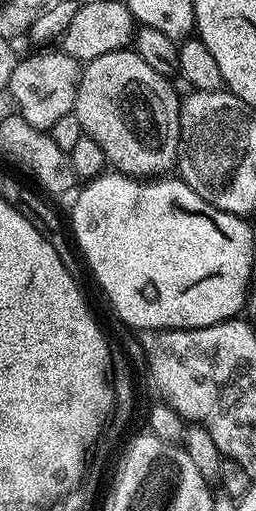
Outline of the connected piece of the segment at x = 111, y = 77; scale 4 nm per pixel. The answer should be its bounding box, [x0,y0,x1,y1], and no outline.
[72,49,181,181]

